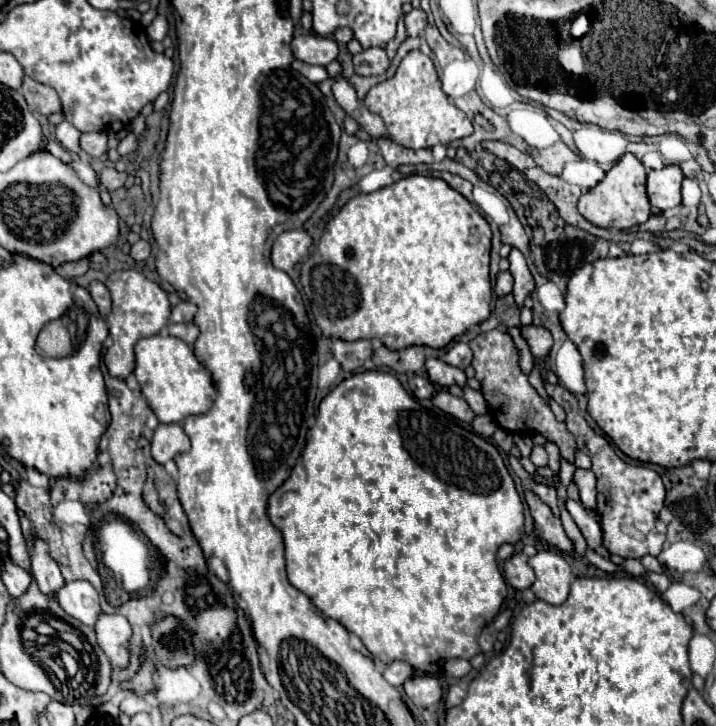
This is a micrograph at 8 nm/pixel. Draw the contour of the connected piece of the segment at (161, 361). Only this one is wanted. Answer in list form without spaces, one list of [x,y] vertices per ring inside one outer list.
[[[155,334],[149,338],[141,338],[135,346],[135,354],[137,382],[141,384],[141,392],[161,424],[177,424],[183,422],[187,416],[205,414],[211,408],[215,400],[211,374],[197,360],[189,344],[169,334]]]

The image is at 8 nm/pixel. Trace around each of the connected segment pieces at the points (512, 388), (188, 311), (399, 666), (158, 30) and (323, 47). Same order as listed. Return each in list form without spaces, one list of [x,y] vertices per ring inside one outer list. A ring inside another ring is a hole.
[[[495,328],[491,332],[483,332],[477,338],[473,338],[469,342],[469,346],[473,350],[471,366],[475,368],[475,378],[481,382],[483,398],[485,398],[495,422],[513,434],[521,434],[523,430],[525,430],[525,434],[529,434],[533,430],[543,434],[549,442],[559,446],[561,458],[573,464],[575,450],[577,450],[575,438],[565,428],[565,422],[555,420],[549,404],[529,384],[527,374],[519,366],[519,350],[517,350],[513,338],[507,332],[501,332],[499,328]],[[523,424],[525,424],[525,428],[523,428]]]
[[[181,300],[181,302],[173,308],[169,322],[191,322],[193,316],[195,316],[195,312],[197,312],[197,308],[195,308],[193,302]]]
[[[391,662],[385,666],[385,672],[383,672],[383,678],[391,686],[401,686],[411,676],[413,676],[413,668],[407,662]]]
[[[157,16],[153,20],[153,24],[147,28],[147,34],[151,40],[163,40],[167,36],[167,30],[169,30],[169,24],[167,24],[167,18],[165,16]]]
[[[305,34],[293,38],[291,50],[297,60],[307,64],[319,64],[319,66],[327,66],[339,54],[337,42],[333,38],[325,38],[317,34]]]

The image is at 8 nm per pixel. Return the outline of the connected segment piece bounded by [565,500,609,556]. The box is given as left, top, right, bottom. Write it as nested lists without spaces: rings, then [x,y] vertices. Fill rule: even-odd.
[[[567,500],[567,502],[565,502],[565,508],[567,508],[567,512],[573,516],[575,524],[579,526],[579,530],[583,532],[587,544],[589,544],[595,552],[599,552],[601,556],[609,556],[607,548],[603,548],[603,544],[601,544],[601,528],[599,528],[597,520],[595,520],[593,516],[589,516],[589,514],[585,512],[585,508],[583,508],[581,504],[577,504],[575,500]]]

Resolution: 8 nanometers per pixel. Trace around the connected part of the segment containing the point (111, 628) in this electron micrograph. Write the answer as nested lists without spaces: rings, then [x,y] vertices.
[[[101,614],[97,624],[97,642],[103,648],[103,652],[109,656],[111,664],[117,668],[129,666],[129,640],[131,640],[131,626],[127,618],[119,614]]]

